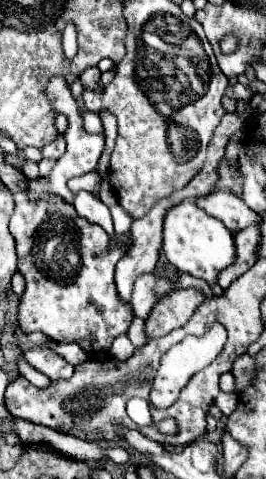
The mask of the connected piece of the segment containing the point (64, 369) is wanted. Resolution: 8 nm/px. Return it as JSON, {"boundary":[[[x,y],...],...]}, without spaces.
{"boundary":[[[32,349],[32,351],[26,351],[24,357],[30,361],[30,365],[34,365],[44,375],[48,375],[52,381],[62,377],[64,379],[72,377],[74,373],[74,367],[52,349]]]}

